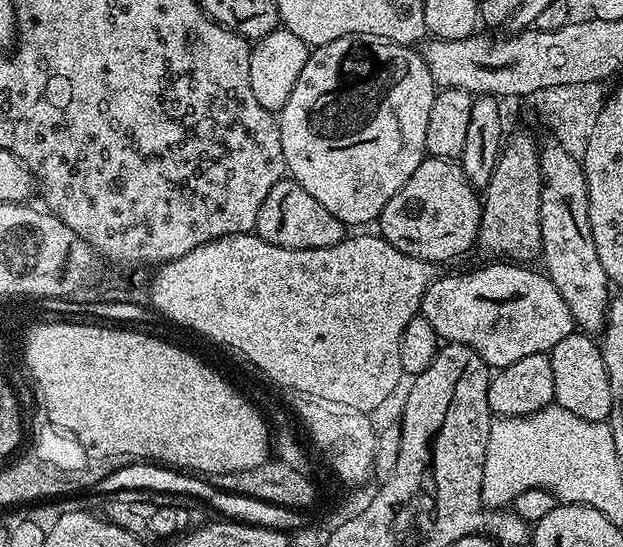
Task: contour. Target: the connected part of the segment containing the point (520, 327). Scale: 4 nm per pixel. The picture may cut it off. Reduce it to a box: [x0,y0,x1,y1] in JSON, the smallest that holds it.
[421,261,577,369]

